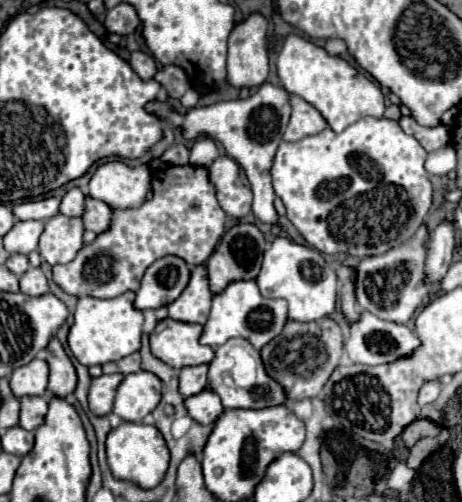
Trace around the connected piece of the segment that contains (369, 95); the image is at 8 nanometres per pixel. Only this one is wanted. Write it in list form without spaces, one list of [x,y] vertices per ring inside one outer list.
[[[297,34],[285,38],[277,56],[277,76],[289,94],[297,94],[313,104],[335,132],[341,132],[363,116],[383,116],[385,96],[379,84],[367,72],[355,68],[341,56],[331,56],[323,46],[317,46],[309,38],[299,38]]]

